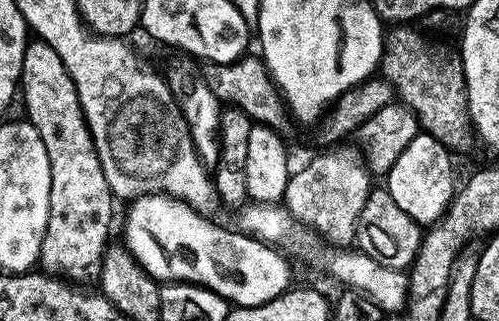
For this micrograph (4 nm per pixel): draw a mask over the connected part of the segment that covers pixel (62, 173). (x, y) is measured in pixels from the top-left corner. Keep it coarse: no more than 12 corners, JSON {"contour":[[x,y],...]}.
{"contour":[[55,48],[19,94],[50,157],[40,265],[96,279],[115,199]]}

